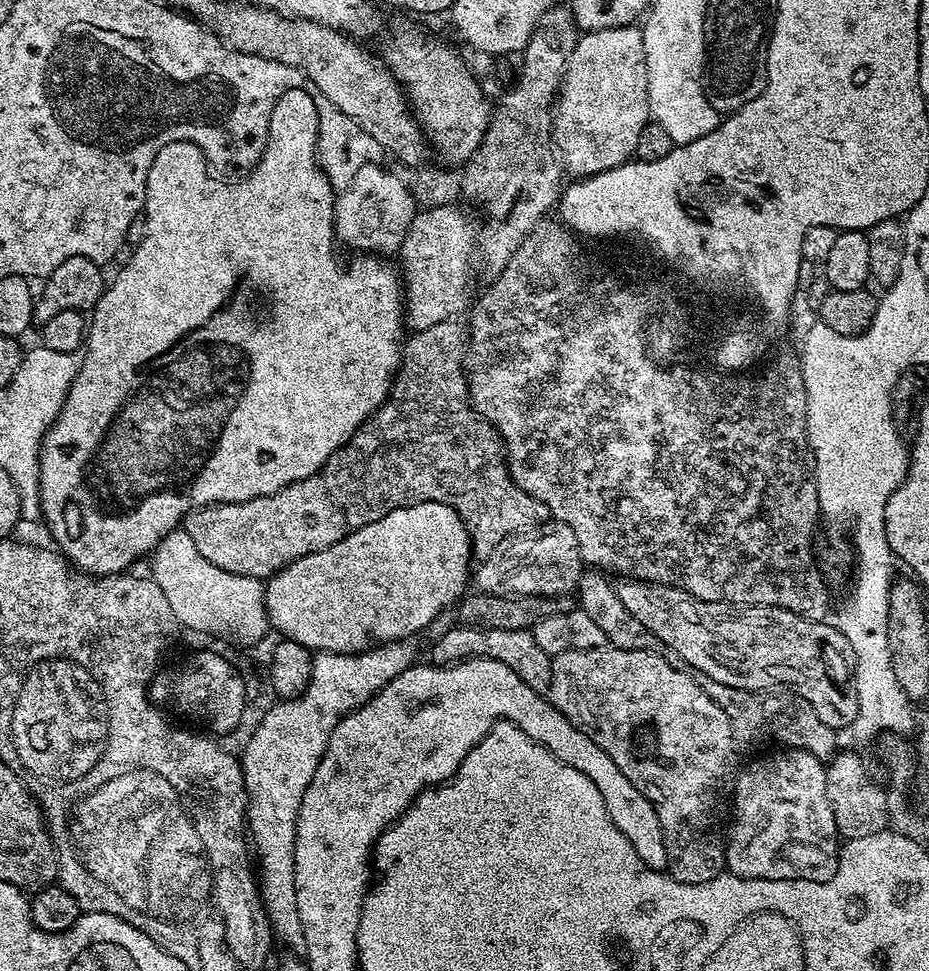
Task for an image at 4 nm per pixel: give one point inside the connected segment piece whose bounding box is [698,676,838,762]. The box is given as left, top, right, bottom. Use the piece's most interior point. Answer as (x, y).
(782, 718)

